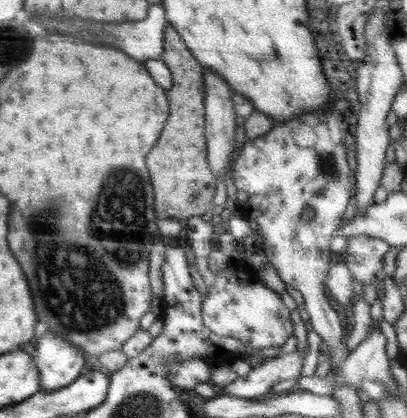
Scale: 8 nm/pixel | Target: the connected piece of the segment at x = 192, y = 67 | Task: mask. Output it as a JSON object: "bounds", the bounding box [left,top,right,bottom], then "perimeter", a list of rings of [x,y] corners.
{"bounds":[147,25,216,219],"perimeter":[[[167,25],[164,31],[162,60],[171,70],[173,85],[165,91],[170,106],[168,120],[157,145],[147,155],[147,169],[155,189],[157,219],[187,219],[201,216],[213,207],[216,179],[207,161],[205,137],[205,86],[200,63],[188,50],[177,30]]]}

